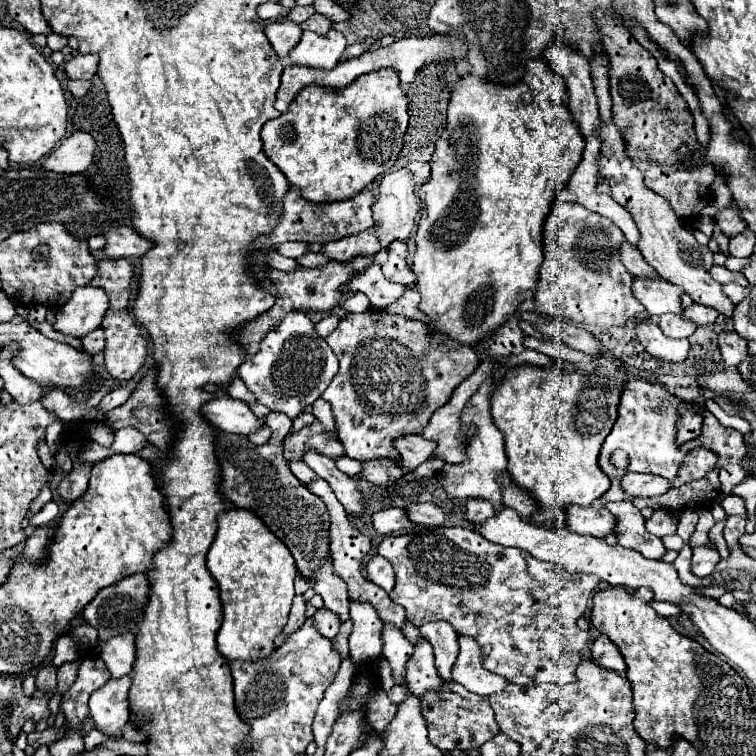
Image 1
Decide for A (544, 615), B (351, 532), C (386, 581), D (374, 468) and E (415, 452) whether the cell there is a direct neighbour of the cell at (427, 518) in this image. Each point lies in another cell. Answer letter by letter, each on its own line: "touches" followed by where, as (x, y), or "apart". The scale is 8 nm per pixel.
A: touches (431, 526)
B: apart
C: apart
D: apart
E: apart

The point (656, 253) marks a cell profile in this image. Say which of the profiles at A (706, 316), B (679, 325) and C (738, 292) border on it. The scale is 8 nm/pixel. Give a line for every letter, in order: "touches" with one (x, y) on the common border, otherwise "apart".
A: touches (707, 306)
B: apart
C: touches (727, 295)

